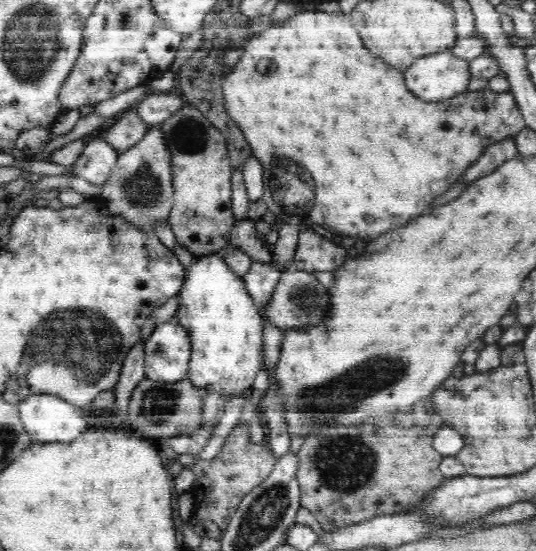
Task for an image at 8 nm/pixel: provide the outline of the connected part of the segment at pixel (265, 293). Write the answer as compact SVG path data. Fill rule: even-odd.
M251 262L249 270L242 276L248 293L255 300L258 312L264 312L265 306L271 302L275 286L281 278L281 273L270 264Z

